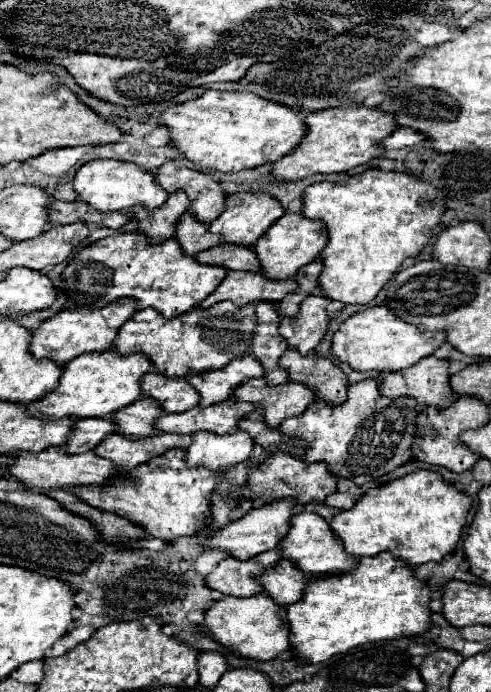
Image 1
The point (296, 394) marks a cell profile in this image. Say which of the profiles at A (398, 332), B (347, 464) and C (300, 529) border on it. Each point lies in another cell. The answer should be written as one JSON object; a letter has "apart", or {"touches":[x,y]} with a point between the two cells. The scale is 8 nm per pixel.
{"A":"apart","B":{"touches":[297,415]},"C":"apart"}

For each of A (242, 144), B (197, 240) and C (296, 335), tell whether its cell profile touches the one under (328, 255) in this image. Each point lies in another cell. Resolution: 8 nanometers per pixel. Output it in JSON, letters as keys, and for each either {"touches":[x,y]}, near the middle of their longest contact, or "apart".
{"A":"apart","B":"apart","C":{"touches":[326,296]}}

